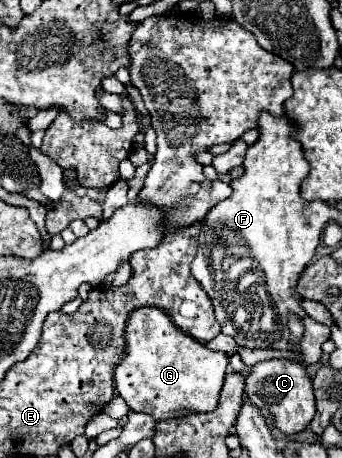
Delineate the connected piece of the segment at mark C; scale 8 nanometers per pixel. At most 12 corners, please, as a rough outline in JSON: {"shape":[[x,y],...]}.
{"shape":[[297,361],[253,365],[245,393],[285,435],[315,415],[311,377]]}

